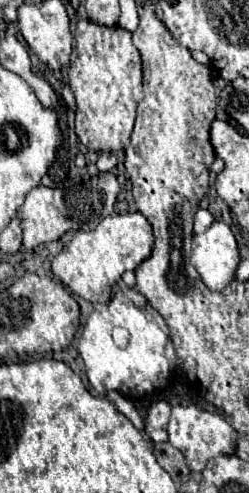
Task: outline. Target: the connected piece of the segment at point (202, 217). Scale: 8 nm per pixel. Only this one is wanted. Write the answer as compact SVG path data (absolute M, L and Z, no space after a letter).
M197 209L195 213L195 233L203 233L213 223L213 217L205 209Z

